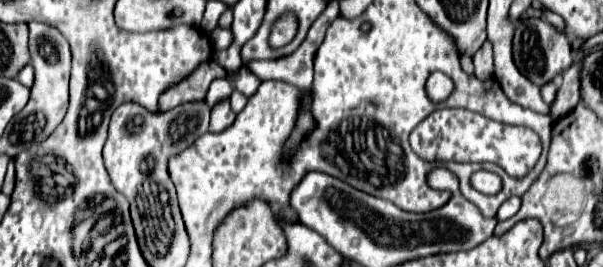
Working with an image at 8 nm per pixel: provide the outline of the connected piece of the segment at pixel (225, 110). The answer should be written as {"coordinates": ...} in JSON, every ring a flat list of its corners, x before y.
{"coordinates":[[222,101,218,103,214,109,212,109,212,119,210,119,210,133,220,133,224,129,228,129,236,119,236,113,232,111,230,103,228,101]]}

